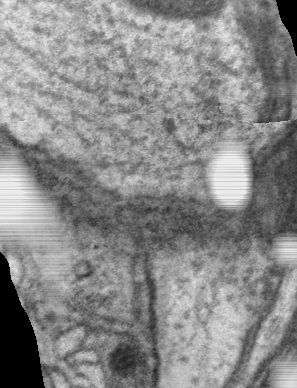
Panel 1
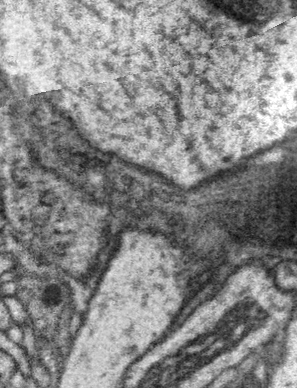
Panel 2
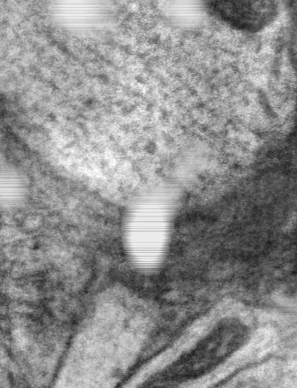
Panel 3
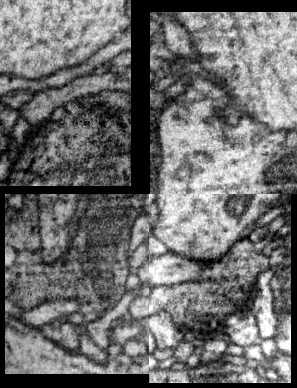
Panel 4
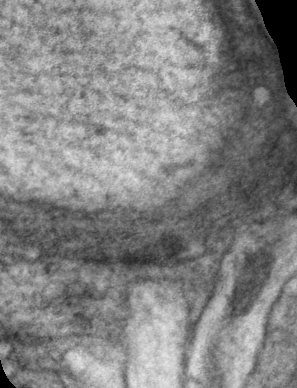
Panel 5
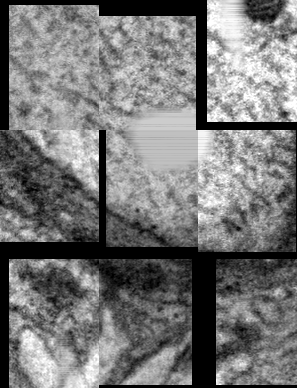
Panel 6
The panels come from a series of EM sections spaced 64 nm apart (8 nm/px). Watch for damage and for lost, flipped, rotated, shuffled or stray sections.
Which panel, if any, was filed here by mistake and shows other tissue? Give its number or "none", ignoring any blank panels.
4

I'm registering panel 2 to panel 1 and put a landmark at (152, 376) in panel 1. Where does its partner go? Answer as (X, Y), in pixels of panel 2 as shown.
(76, 321)

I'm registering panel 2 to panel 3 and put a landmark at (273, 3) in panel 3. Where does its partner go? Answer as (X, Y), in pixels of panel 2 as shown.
(280, 0)

